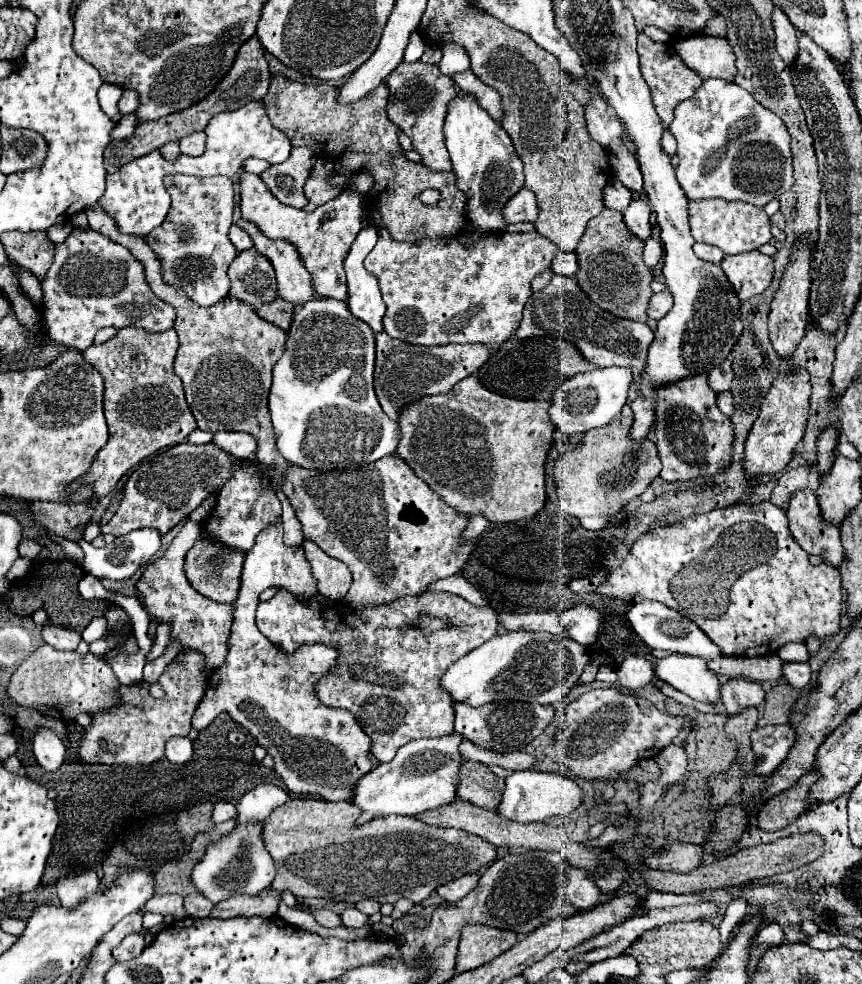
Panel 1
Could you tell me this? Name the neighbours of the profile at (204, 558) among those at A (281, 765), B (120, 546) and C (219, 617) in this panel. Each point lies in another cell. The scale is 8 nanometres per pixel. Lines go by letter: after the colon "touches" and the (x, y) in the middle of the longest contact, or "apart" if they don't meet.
A: touches (239, 579)
B: apart
C: touches (191, 583)

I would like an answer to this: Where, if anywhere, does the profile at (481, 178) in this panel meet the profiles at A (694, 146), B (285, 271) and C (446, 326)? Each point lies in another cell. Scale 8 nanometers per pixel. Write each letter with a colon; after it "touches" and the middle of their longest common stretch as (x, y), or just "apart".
A: apart
B: apart
C: touches (493, 231)

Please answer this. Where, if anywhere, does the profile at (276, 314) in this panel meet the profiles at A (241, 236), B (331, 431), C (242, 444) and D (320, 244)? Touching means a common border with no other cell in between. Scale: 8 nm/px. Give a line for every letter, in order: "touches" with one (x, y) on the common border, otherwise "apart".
A: apart
B: touches (292, 319)
C: apart
D: apart

